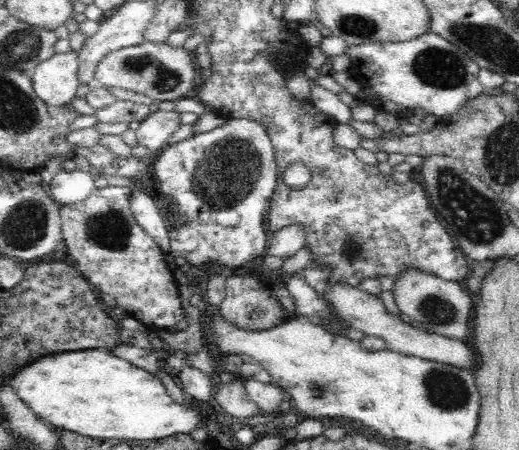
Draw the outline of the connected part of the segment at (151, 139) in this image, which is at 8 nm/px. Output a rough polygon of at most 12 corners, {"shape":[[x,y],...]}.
{"shape":[[156,108],[135,131],[138,144],[161,151],[179,126],[179,113]]}

